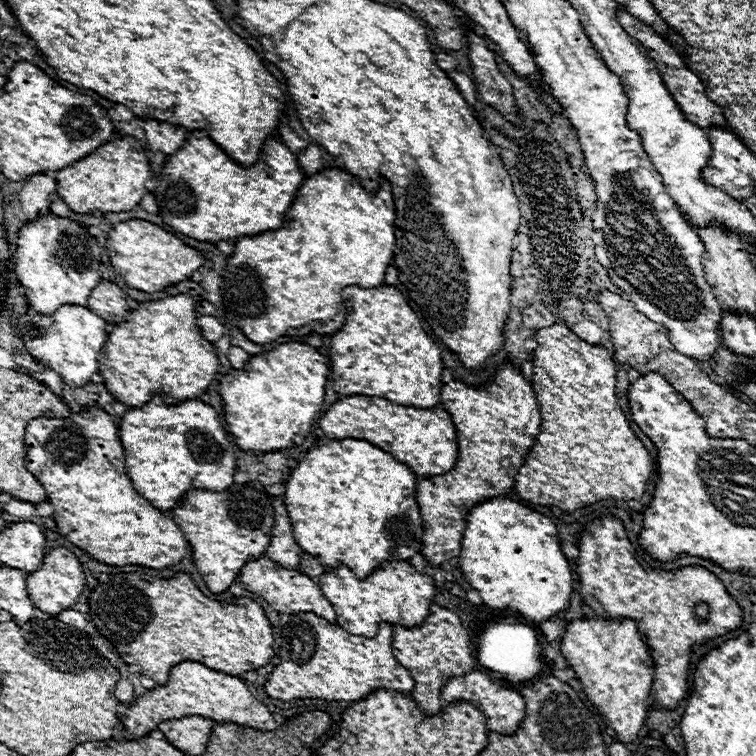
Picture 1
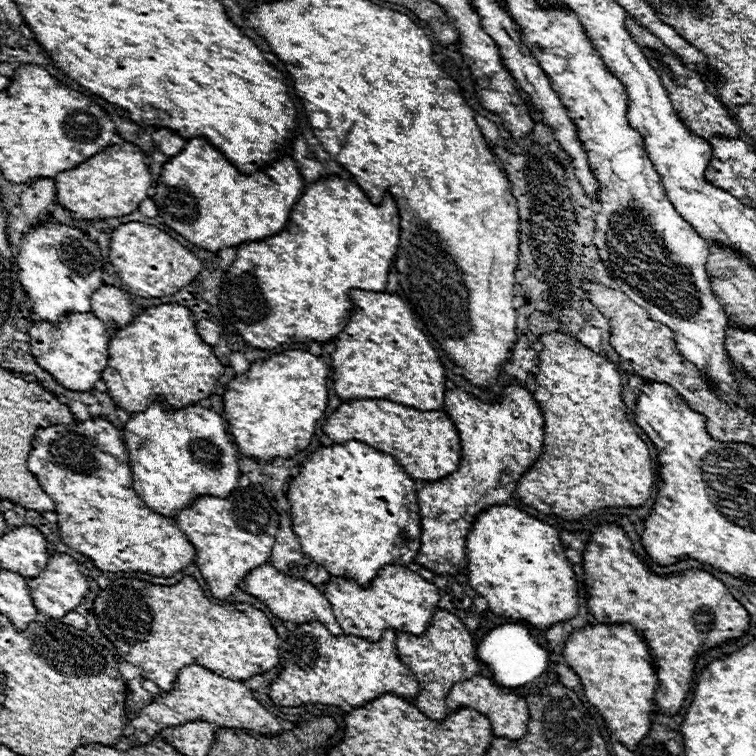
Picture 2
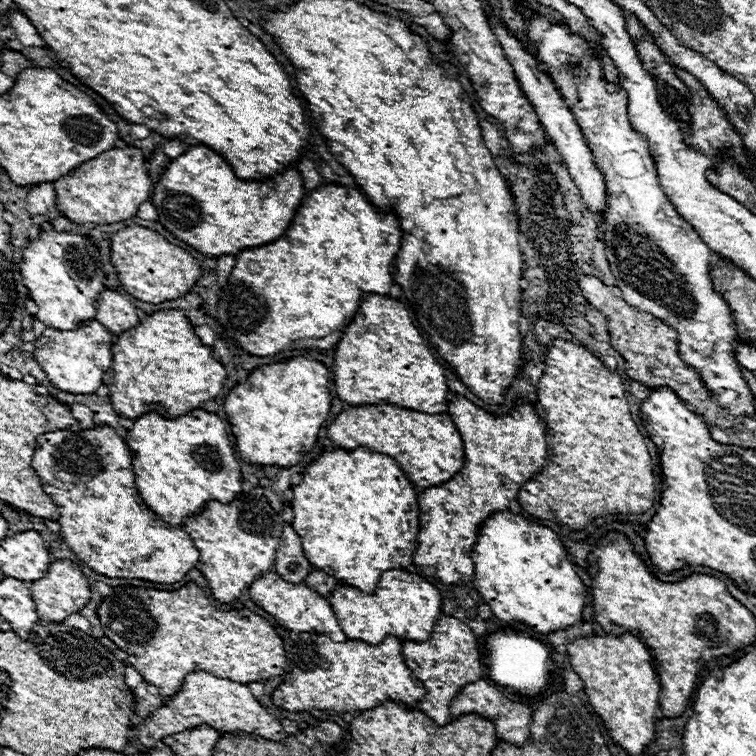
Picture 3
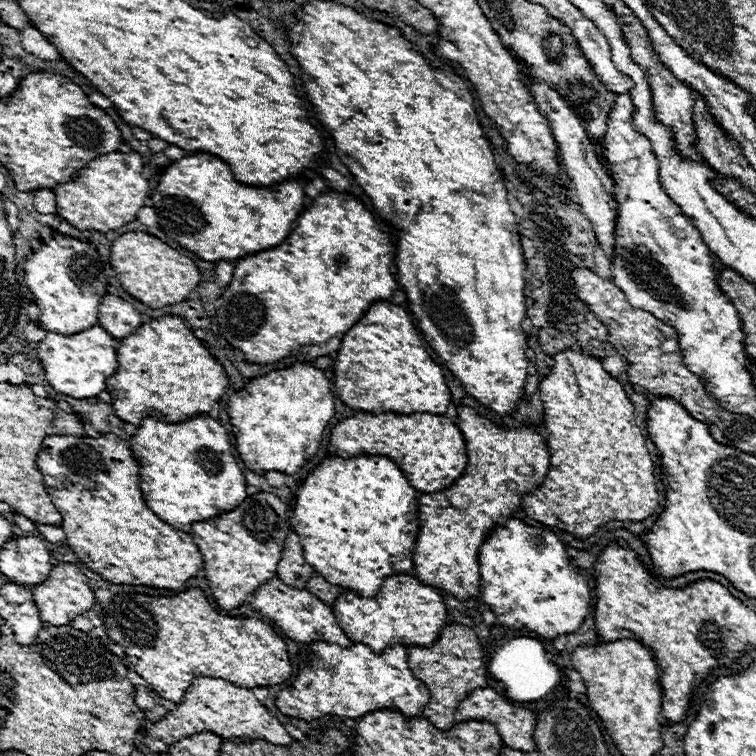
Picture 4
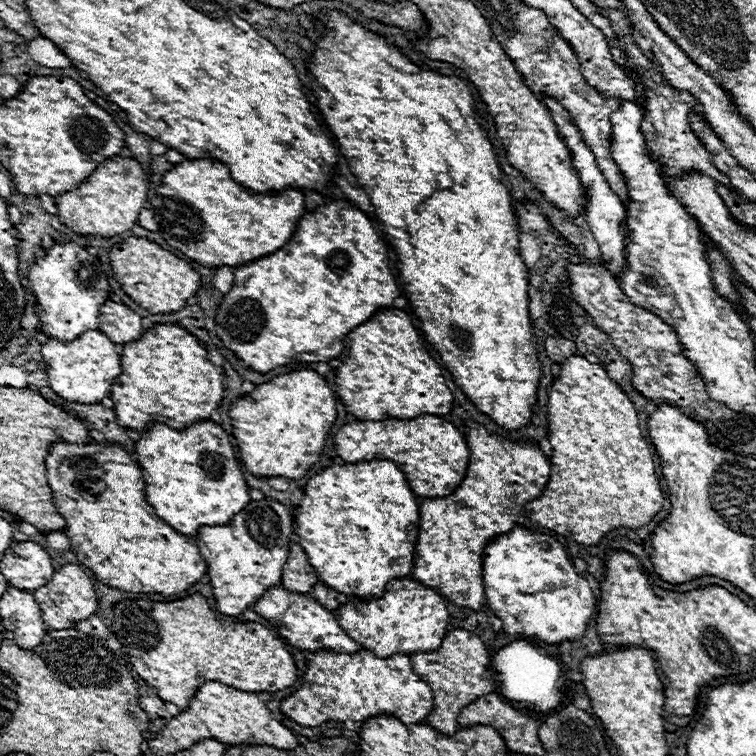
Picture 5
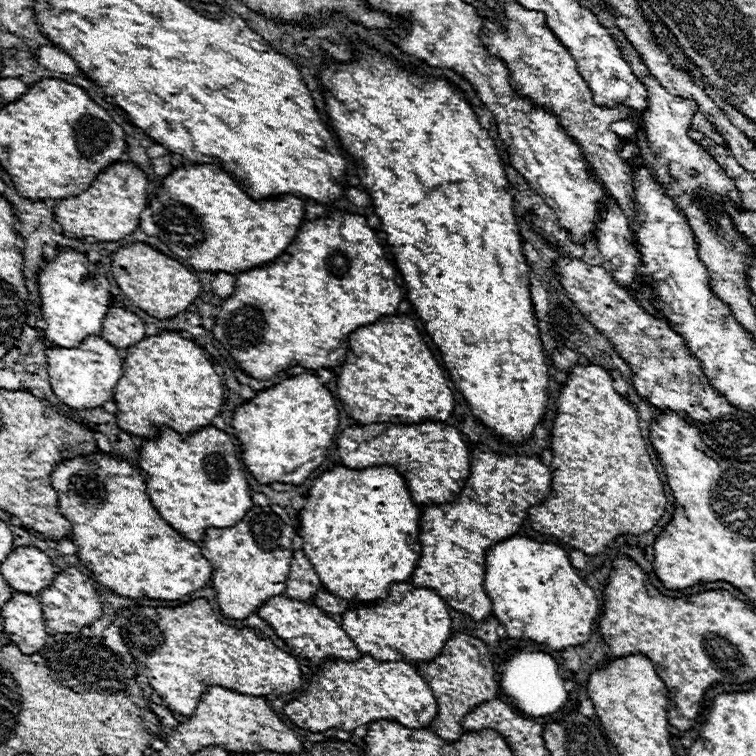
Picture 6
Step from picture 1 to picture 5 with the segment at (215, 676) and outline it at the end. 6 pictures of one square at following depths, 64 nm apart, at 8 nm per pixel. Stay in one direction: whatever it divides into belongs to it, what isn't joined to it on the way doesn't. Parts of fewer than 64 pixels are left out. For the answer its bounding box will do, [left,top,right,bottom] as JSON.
[156,682,298,754]

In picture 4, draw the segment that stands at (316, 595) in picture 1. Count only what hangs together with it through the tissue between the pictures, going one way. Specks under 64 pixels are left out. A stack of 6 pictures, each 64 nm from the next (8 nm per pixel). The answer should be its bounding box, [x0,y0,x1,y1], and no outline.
[252,578,352,646]

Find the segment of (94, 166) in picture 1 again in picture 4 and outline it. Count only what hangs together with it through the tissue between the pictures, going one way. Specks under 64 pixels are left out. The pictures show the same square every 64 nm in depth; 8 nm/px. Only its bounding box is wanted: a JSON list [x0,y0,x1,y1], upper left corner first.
[54,150,148,232]

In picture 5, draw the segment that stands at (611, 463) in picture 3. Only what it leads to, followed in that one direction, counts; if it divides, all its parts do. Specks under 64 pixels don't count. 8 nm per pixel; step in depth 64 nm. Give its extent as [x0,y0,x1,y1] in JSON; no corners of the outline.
[524,356,664,546]

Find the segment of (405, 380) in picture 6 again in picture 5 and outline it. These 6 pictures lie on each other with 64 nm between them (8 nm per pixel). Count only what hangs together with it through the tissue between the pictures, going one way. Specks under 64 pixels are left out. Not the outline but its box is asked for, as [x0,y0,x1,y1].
[336,308,452,420]

